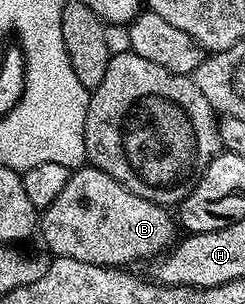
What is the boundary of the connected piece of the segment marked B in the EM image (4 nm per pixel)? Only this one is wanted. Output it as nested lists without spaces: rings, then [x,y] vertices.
[[[81,167],[70,172],[59,199],[40,214],[39,237],[40,233],[54,258],[129,267],[132,261],[160,258],[174,244],[179,229],[166,206],[135,195],[103,171]]]

